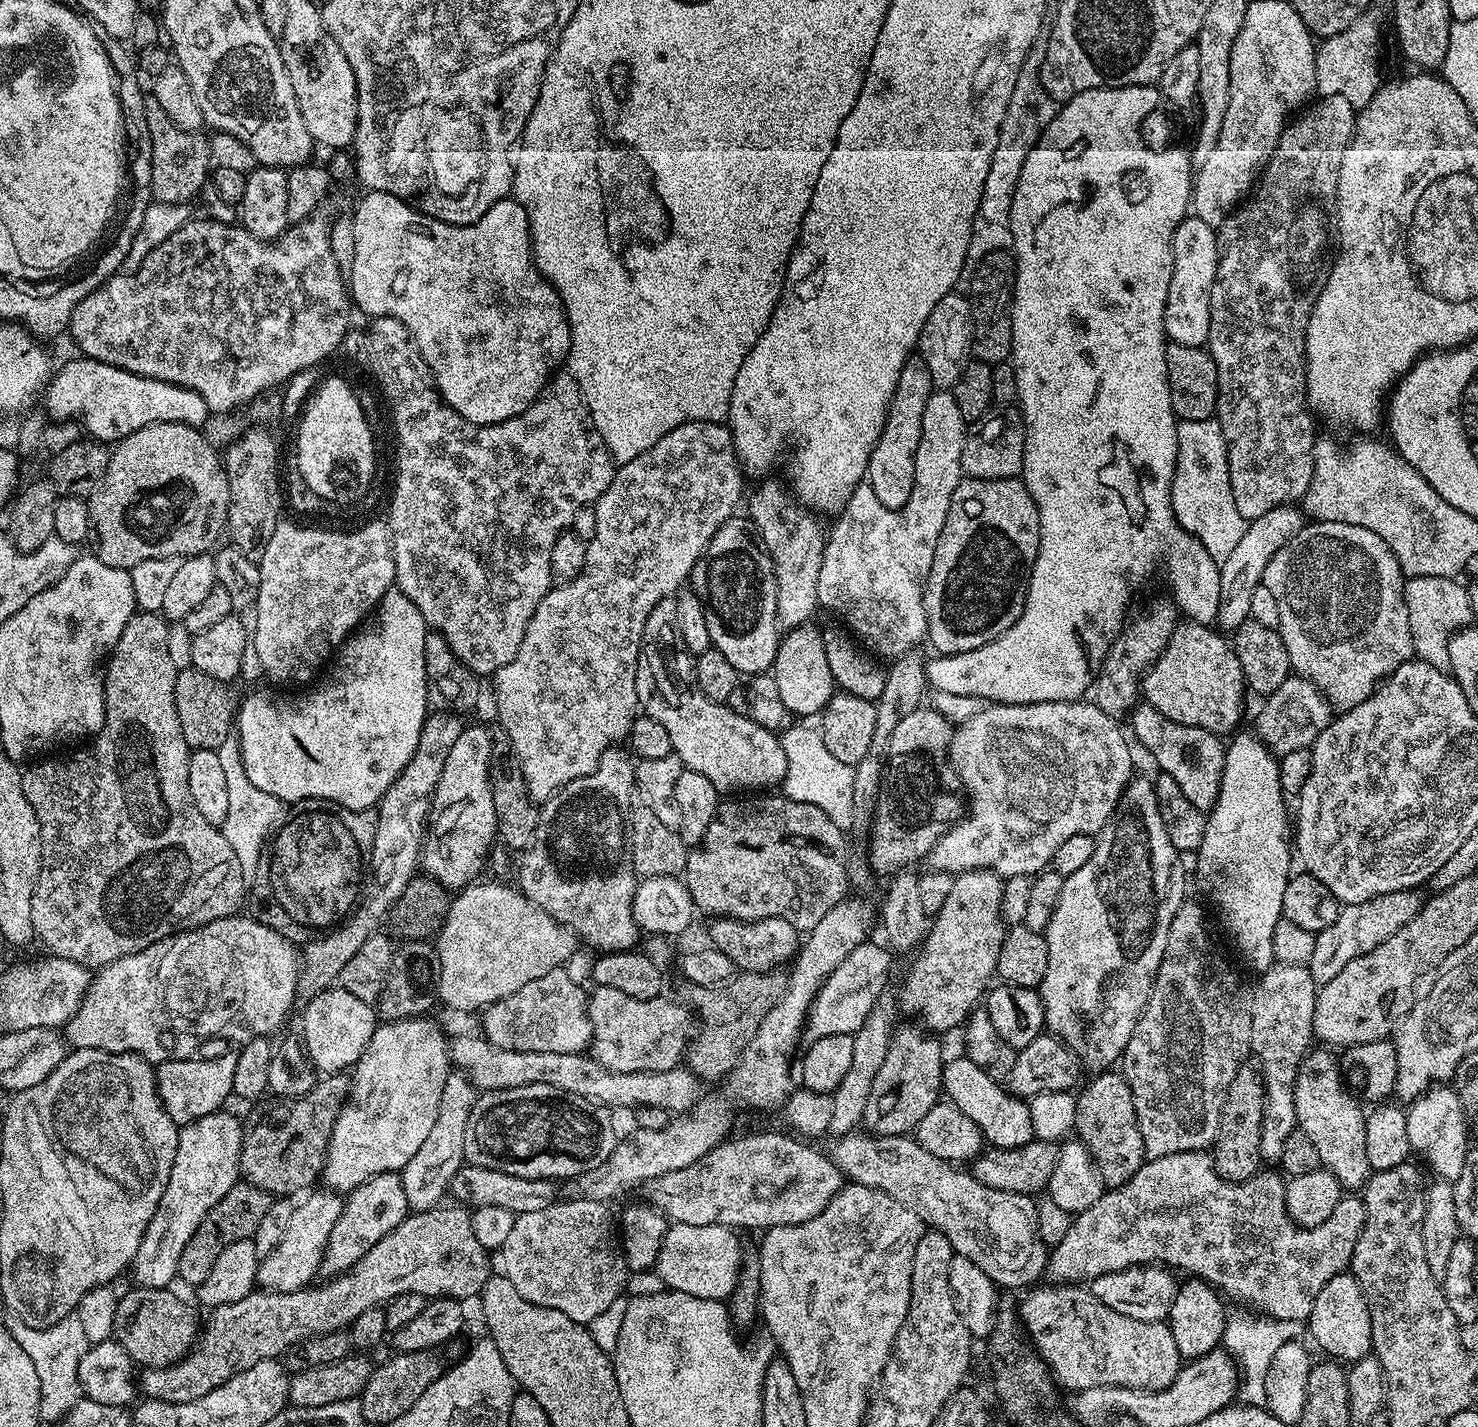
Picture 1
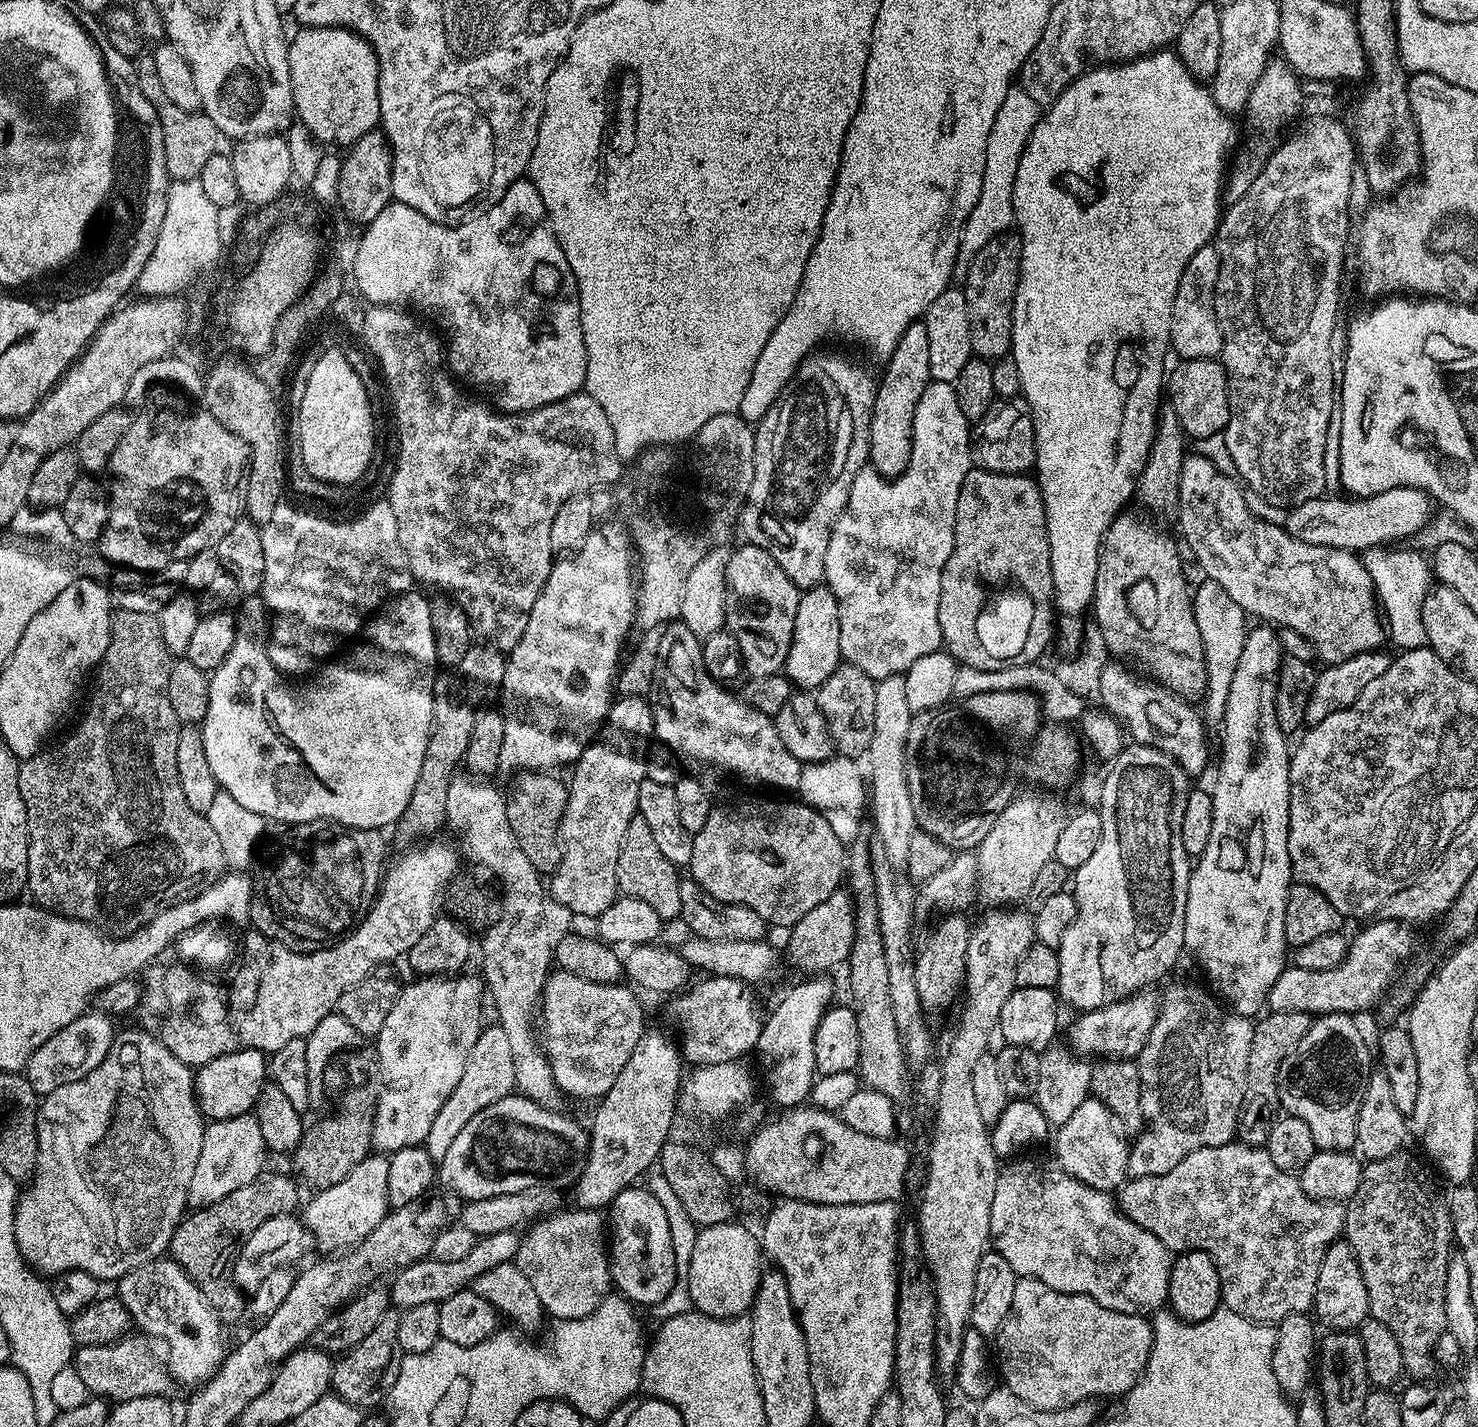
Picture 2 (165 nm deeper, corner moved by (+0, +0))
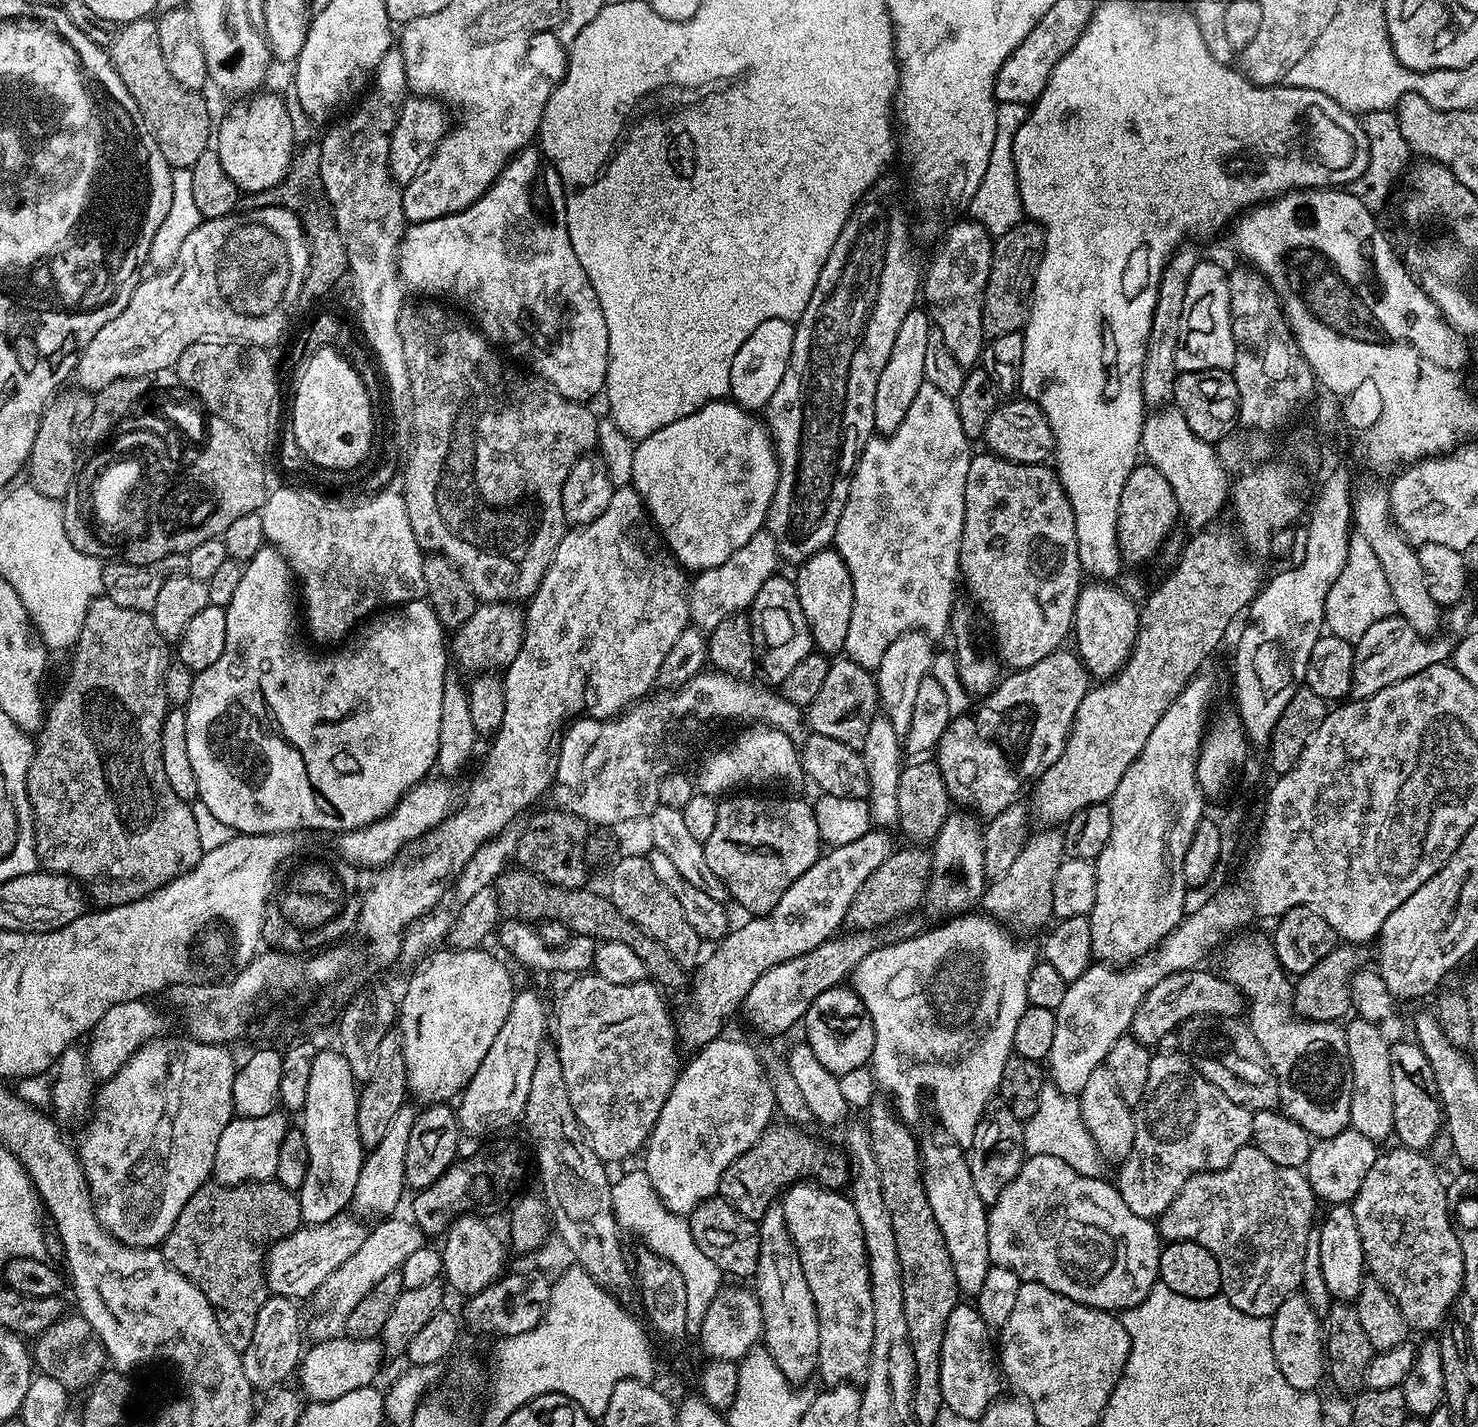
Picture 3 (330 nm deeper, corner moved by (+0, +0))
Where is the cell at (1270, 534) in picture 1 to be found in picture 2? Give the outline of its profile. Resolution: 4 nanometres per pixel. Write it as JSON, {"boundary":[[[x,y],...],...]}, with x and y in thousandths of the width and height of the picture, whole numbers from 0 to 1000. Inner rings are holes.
{"boundary":[[[944,342],[935,346],[922,349],[903,350],[899,346],[892,350],[884,350],[871,359],[870,369],[876,377],[889,383],[910,384],[918,388],[926,384],[950,380],[952,376],[957,376],[970,361],[970,351],[961,342]]]}

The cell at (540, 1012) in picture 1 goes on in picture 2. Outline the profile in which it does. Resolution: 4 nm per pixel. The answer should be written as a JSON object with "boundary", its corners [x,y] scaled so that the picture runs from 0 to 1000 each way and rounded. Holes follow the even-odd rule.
{"boundary":[[[378,680],[374,680],[368,689],[367,734],[375,755],[384,767],[385,765],[401,772],[409,768],[418,753],[421,753],[421,747],[426,744],[437,718],[434,699],[427,692],[422,692],[422,689],[396,688],[396,685]]]}

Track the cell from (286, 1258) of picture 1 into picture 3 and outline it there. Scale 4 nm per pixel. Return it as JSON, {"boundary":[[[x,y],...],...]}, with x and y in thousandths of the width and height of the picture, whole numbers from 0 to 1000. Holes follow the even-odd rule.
{"boundary":[[[275,772],[267,781],[267,786],[264,786],[264,792],[261,792],[261,797],[256,800],[254,804],[247,809],[246,816],[242,826],[242,831],[240,831],[240,840],[237,846],[244,853],[254,852],[254,854],[263,854],[271,844],[271,840],[275,836],[273,823],[275,823],[275,802],[277,800],[277,789],[280,789],[282,777],[278,776],[278,773]]]}

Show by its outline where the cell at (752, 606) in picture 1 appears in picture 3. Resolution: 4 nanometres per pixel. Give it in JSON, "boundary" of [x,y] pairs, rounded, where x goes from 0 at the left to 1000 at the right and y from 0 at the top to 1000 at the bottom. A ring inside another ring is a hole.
{"boundary":[[[530,402],[521,404],[516,408],[516,413],[513,413],[513,419],[510,419],[507,427],[509,444],[514,470],[520,480],[527,481],[535,472],[537,467],[543,464],[551,456],[549,445],[545,436],[545,430],[543,430],[543,422],[540,422],[540,413],[535,406]]]}

